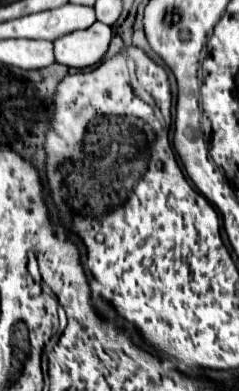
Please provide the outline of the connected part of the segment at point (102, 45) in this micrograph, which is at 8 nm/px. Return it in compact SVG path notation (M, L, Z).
M93 23L85 31L73 31L53 41L55 61L67 67L91 67L107 53L111 41L111 27Z

